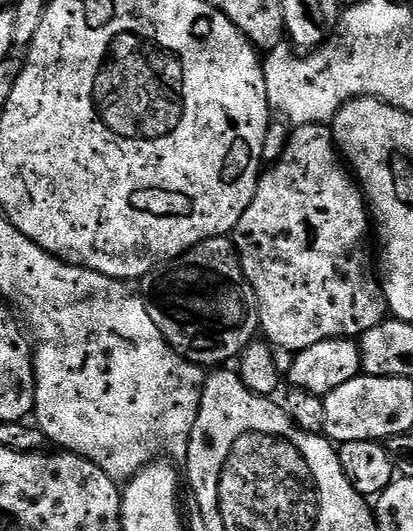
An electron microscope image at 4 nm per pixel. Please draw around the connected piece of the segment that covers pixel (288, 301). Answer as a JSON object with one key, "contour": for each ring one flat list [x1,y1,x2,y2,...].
{"contour":[[324,124,295,127,289,133,288,142,285,144,280,158,261,173,260,180,256,184,254,200,250,200,250,208,246,208,246,212,242,212,242,220,238,220,238,224,230,235,240,257,242,272,254,288,254,296,260,309,259,333,273,347,299,352,306,348,314,348,314,344,322,344,326,340,335,338,356,340,361,334,370,332,370,328,374,328,378,323,384,321,389,313,389,308,387,302,384,301,384,288,378,277,377,267,374,265,373,251,372,254,368,251,368,234,370,238,370,211,366,205,366,199,359,185,353,181,349,171,342,165,342,158,337,151,336,141,332,139,331,129]]}

